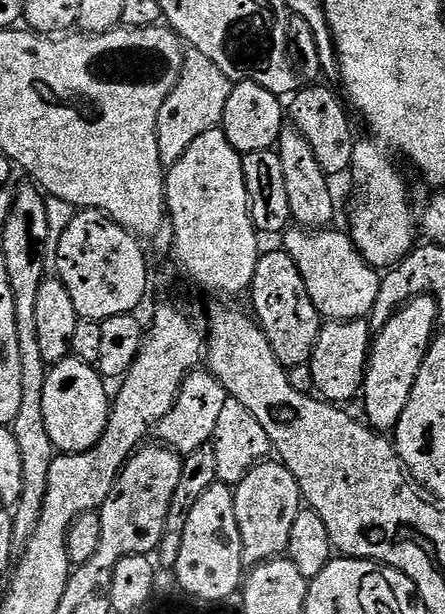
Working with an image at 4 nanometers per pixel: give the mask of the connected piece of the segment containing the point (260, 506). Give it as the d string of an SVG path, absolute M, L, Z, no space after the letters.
M263 461L255 465L233 488L236 525L240 525L243 568L259 567L269 559L286 555L292 537L292 524L304 509L298 479L280 461Z

